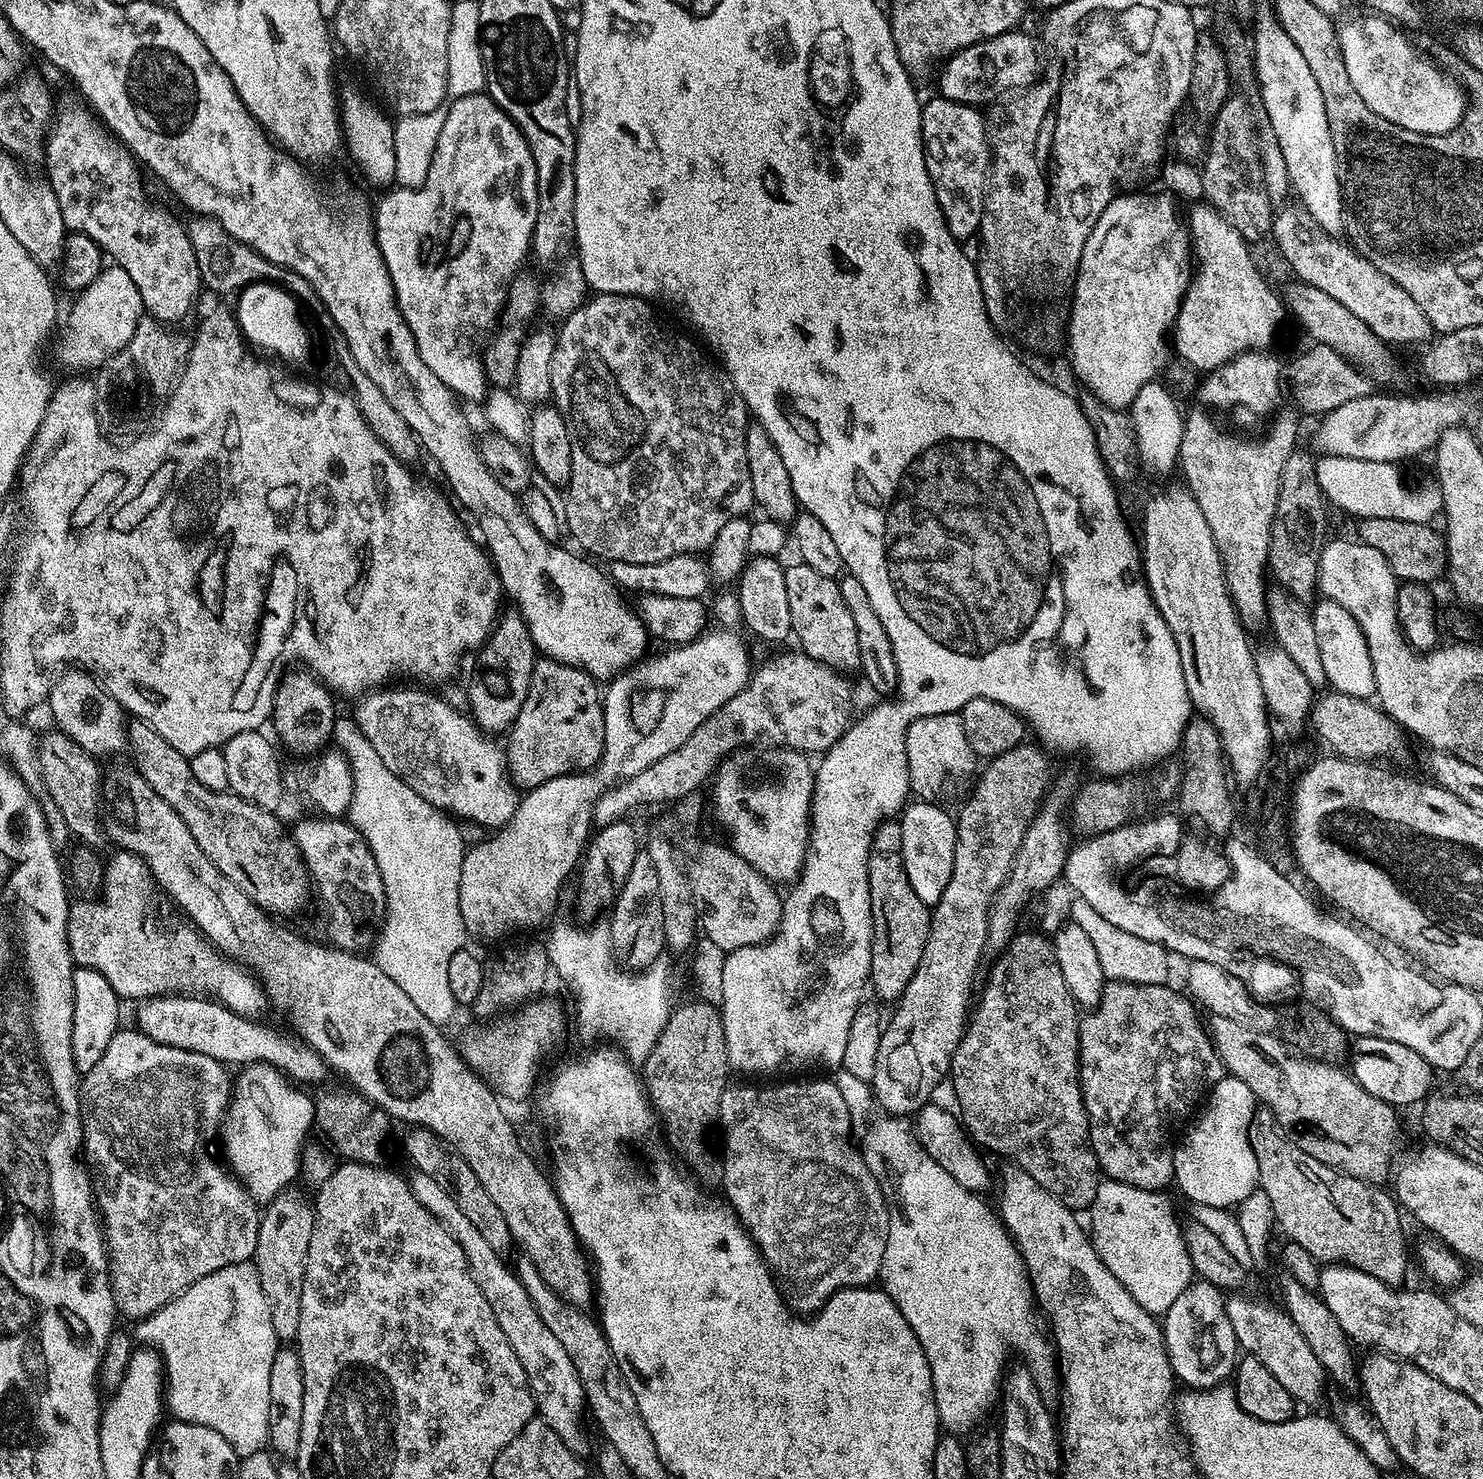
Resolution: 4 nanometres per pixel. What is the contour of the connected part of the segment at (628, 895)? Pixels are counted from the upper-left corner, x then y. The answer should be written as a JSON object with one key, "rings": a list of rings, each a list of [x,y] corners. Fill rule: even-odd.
{"rings":[[[647,850],[637,851],[634,866],[626,874],[624,883],[619,885],[616,902],[610,909],[612,924],[610,936],[615,951],[620,953],[623,963],[633,971],[642,972],[649,969],[666,950],[665,930],[662,922],[662,894],[658,890],[658,870],[650,862]]]}

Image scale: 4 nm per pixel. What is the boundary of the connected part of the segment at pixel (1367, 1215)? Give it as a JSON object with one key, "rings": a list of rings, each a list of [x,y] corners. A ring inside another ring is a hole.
{"rings":[[[1266,1106],[1257,1107],[1254,1112],[1249,1136],[1260,1170],[1258,1188],[1270,1200],[1275,1227],[1279,1231],[1281,1228],[1291,1243],[1306,1246],[1306,1250],[1310,1250],[1318,1262],[1343,1262],[1368,1271],[1386,1284],[1400,1286],[1405,1283],[1403,1280],[1408,1276],[1408,1250],[1404,1246],[1404,1232],[1400,1229],[1402,1212],[1397,1201],[1389,1193],[1388,1197],[1381,1185],[1373,1184],[1370,1180],[1359,1180],[1357,1176],[1318,1162],[1318,1158],[1310,1158],[1310,1154],[1298,1147],[1280,1127]]]}

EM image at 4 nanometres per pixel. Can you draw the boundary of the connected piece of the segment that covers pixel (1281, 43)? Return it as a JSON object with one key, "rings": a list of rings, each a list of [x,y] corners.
{"rings":[[[1271,3],[1259,5],[1255,19],[1250,24],[1250,51],[1252,68],[1256,72],[1256,80],[1260,83],[1260,100],[1264,103],[1264,112],[1268,115],[1270,134],[1275,137],[1282,150],[1282,158],[1286,158],[1286,170],[1294,192],[1300,195],[1299,201],[1310,212],[1314,221],[1324,231],[1340,234],[1344,226],[1344,192],[1340,188],[1338,166],[1334,154],[1334,142],[1330,134],[1330,122],[1326,122],[1326,102],[1322,102],[1322,90],[1318,87],[1318,78],[1314,78],[1314,70],[1306,63],[1302,50],[1294,44],[1294,38],[1280,25]]]}

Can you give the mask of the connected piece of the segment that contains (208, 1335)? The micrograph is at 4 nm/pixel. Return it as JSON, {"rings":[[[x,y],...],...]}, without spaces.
{"rings":[[[252,1260],[222,1266],[222,1270],[206,1274],[206,1278],[194,1282],[194,1286],[178,1294],[169,1304],[145,1316],[135,1328],[135,1339],[153,1352],[159,1352],[164,1362],[166,1408],[173,1412],[171,1415],[175,1419],[216,1430],[240,1454],[262,1452],[269,1447],[270,1370],[274,1370],[278,1341],[272,1307],[262,1290],[262,1282]]]}

